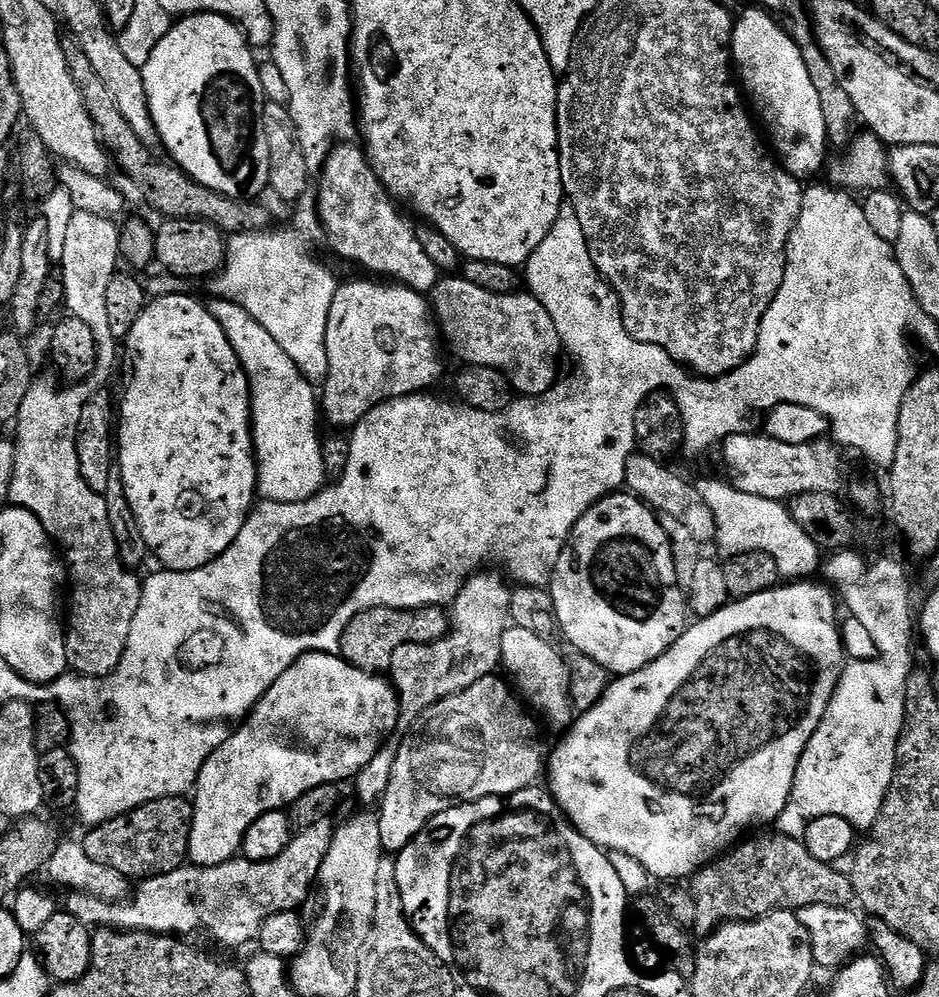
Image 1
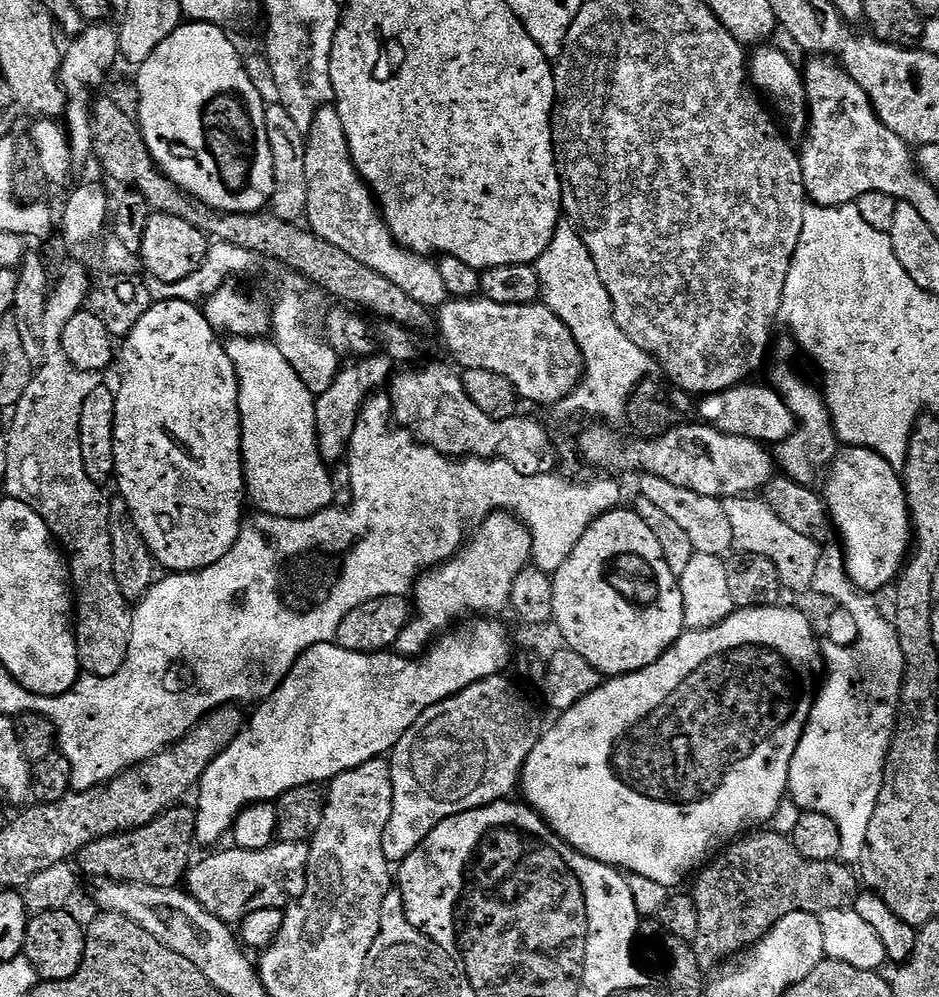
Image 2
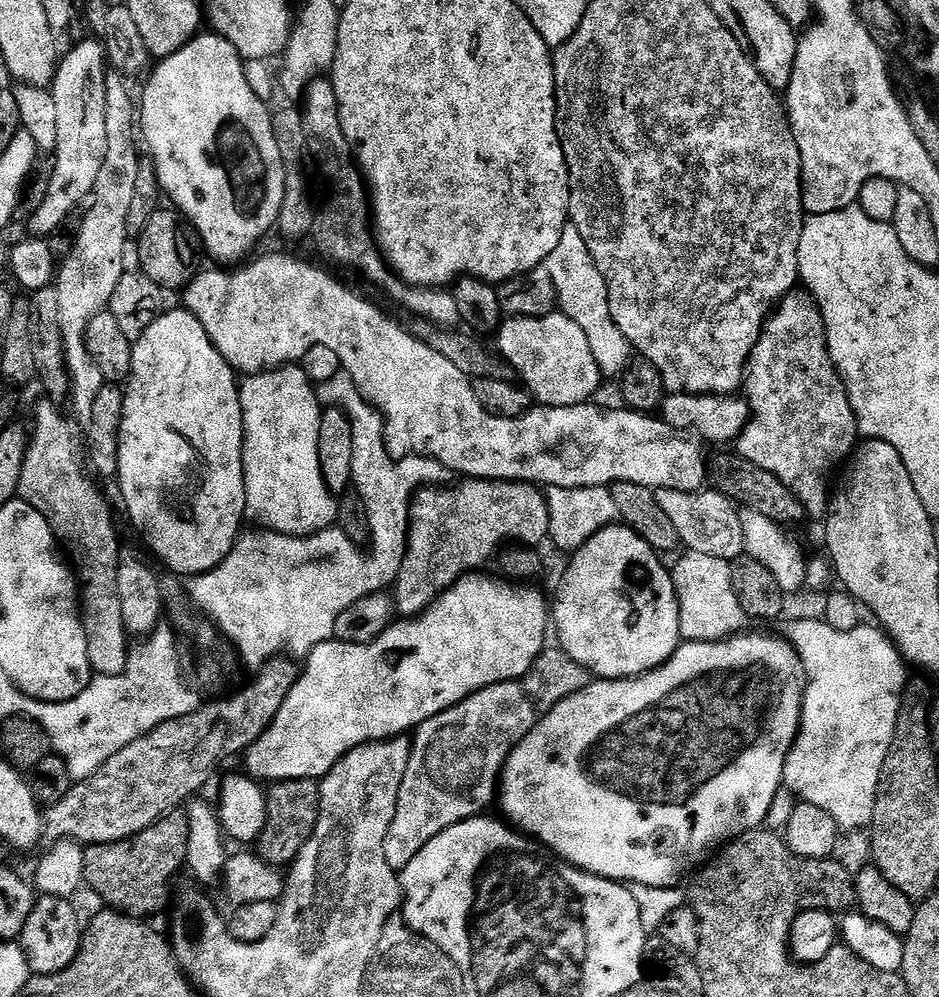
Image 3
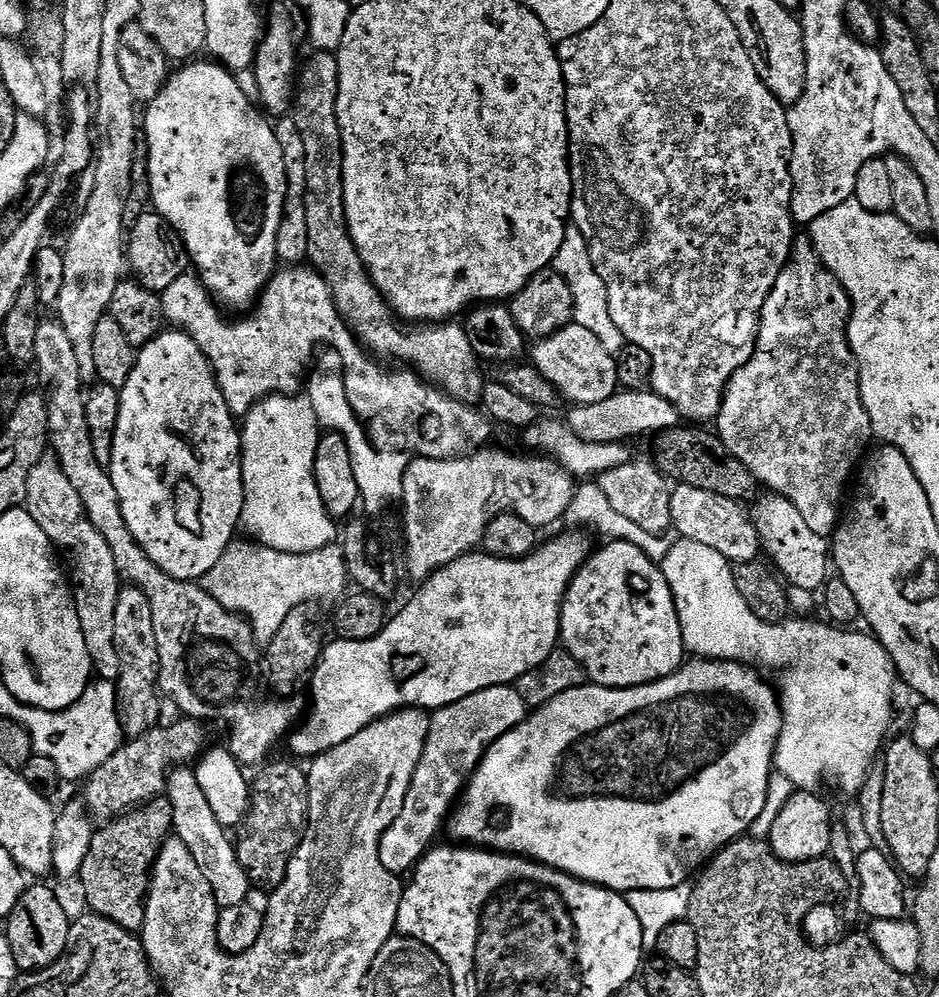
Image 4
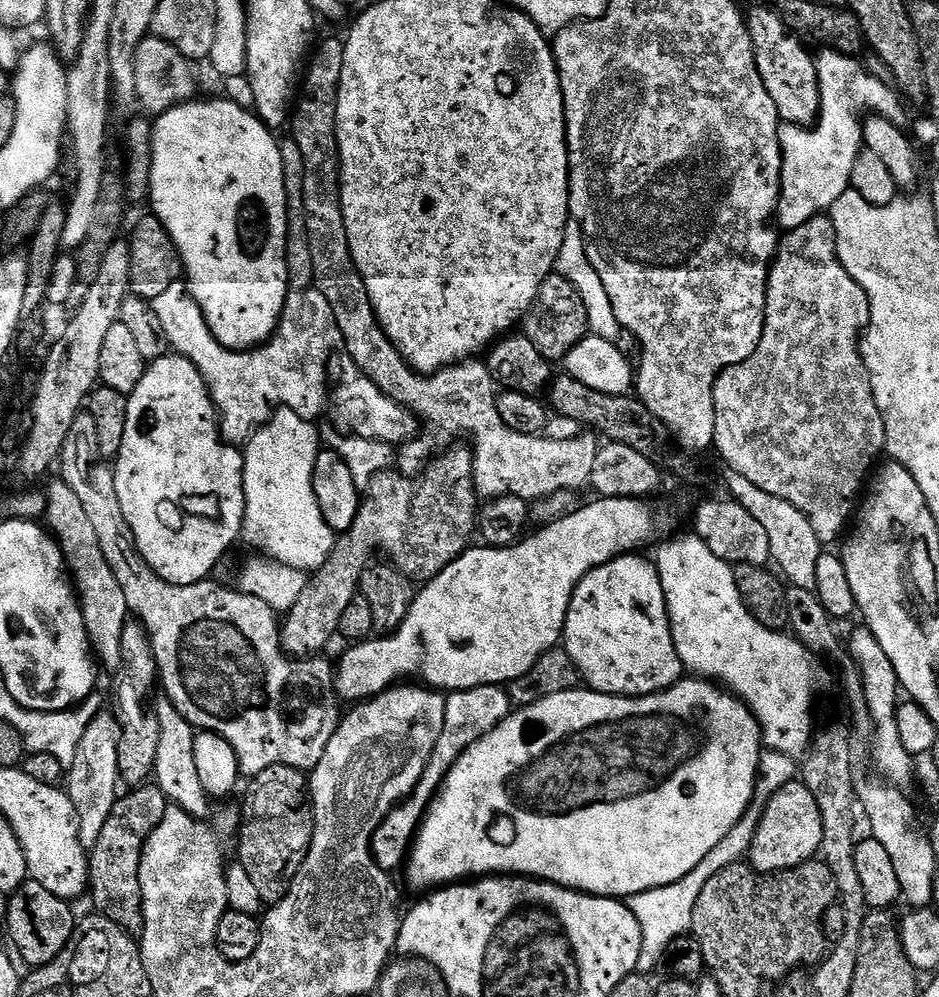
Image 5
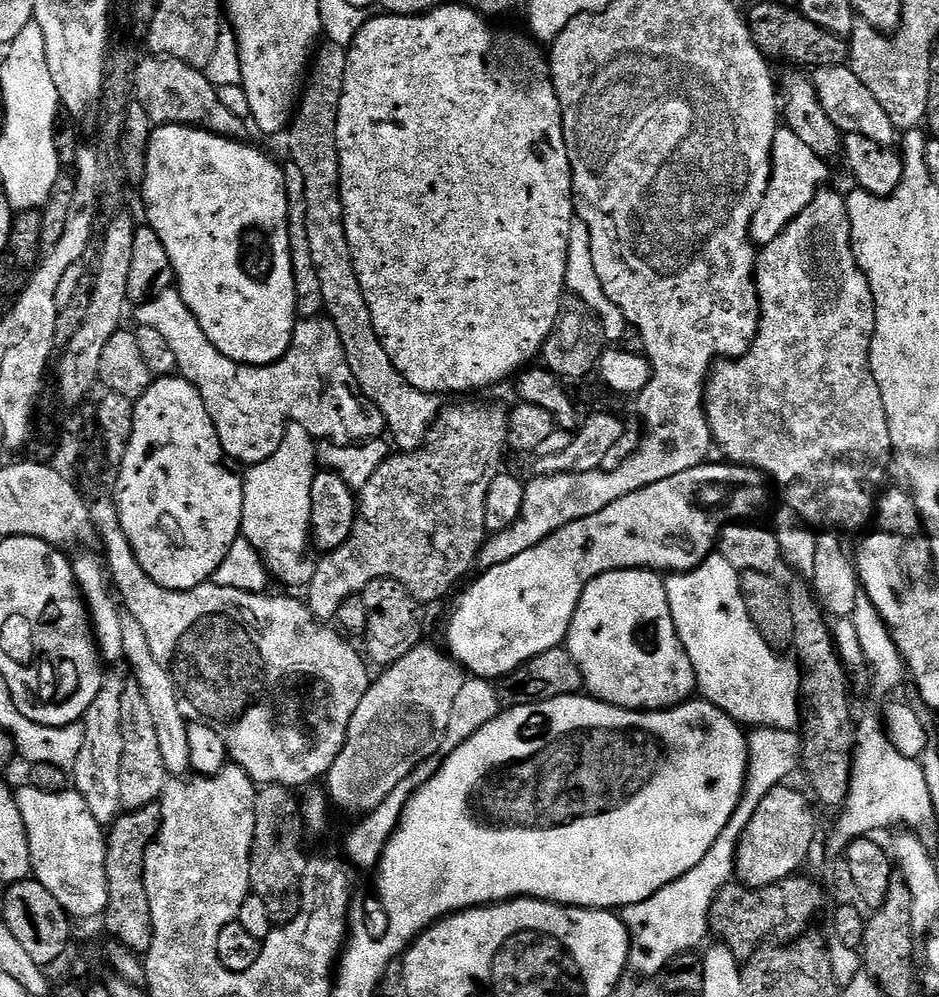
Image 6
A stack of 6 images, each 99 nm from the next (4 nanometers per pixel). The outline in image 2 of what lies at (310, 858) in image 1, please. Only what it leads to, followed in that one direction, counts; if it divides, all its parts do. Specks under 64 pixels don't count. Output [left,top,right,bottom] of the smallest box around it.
[186,842,308,926]

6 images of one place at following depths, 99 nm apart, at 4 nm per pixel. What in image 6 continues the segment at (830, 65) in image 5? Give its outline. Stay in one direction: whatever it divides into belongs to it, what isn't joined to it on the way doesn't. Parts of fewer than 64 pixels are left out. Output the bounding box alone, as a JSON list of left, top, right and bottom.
[752,126,829,246]

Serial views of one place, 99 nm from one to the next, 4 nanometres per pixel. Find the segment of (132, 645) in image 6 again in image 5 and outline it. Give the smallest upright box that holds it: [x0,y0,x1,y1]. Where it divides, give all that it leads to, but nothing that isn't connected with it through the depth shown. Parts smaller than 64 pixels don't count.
[154,698,210,818]

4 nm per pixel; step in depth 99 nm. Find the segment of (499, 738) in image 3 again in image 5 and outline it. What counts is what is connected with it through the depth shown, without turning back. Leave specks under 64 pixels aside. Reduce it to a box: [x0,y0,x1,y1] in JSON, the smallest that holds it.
[372,684,514,874]

